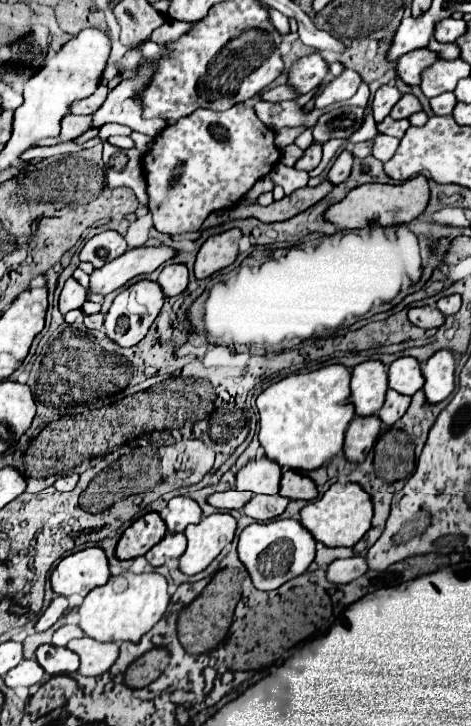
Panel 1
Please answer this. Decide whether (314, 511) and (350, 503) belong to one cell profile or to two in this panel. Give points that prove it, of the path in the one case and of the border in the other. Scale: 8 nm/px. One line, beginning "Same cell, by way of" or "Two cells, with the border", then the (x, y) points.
Same cell, by way of (332, 511)

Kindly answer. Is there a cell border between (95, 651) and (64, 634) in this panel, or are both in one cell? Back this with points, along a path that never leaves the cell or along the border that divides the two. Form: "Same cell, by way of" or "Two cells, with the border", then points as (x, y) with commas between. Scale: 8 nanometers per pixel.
Two cells, with the border (66, 647), (66, 645), (71, 640), (79, 639), (84, 636)

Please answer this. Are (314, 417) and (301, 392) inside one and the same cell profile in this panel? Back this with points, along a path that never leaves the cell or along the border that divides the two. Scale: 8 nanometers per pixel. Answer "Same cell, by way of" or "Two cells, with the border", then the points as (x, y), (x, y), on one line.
Same cell, by way of (312, 405)

